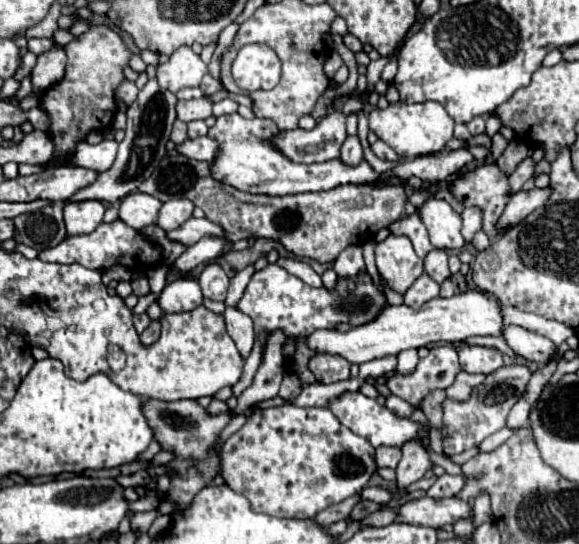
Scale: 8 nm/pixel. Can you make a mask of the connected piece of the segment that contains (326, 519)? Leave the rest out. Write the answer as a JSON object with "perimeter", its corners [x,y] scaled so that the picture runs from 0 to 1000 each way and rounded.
{"perimeter":[[[606,912],[606,915],[599,915],[596,923],[585,923],[585,926],[575,926],[575,930],[561,934],[561,938],[554,938],[554,945],[547,945],[541,956],[544,956],[544,960],[554,960],[554,967],[568,967],[568,963],[575,963],[575,960],[585,960],[585,956],[592,956],[592,952],[603,949],[606,934],[610,934],[617,923],[620,923],[620,912]]]}

